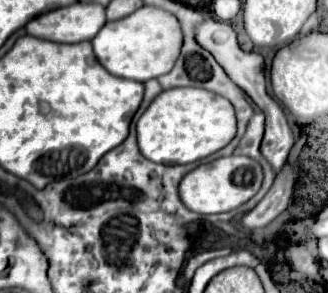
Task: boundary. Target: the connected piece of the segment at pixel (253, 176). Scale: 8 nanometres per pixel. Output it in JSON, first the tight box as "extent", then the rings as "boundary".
{"extent":[179,157,263,215],"boundary":[[[221,157],[211,163],[203,163],[191,173],[187,173],[181,183],[179,183],[179,197],[183,205],[201,215],[211,215],[211,213],[223,213],[223,211],[233,211],[245,201],[249,201],[261,187],[263,181],[263,171],[261,165],[249,157]]]}

